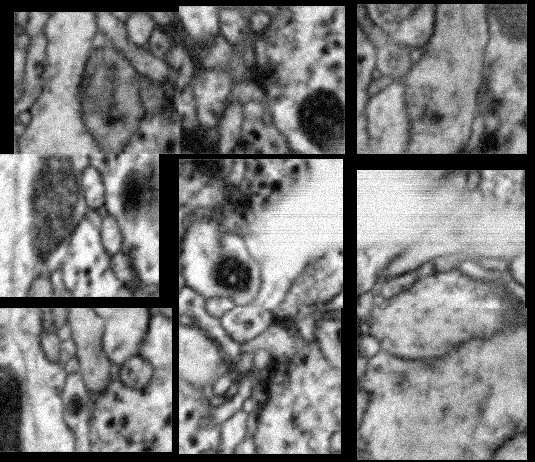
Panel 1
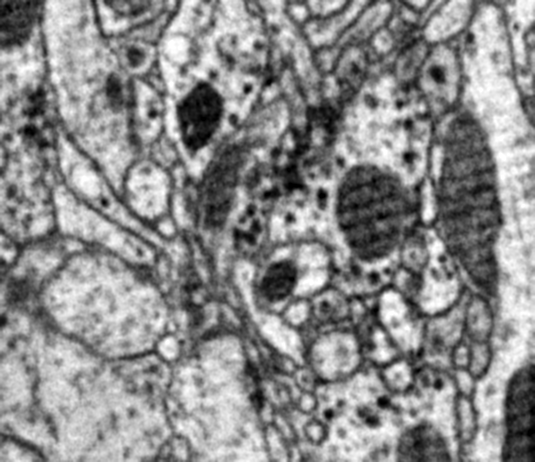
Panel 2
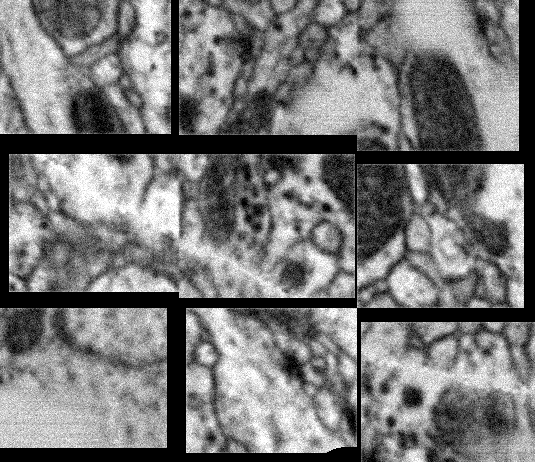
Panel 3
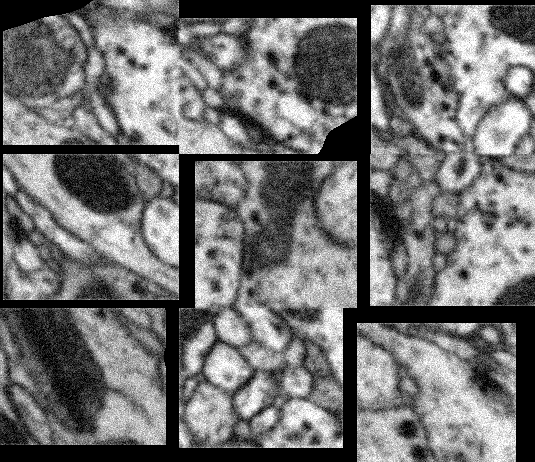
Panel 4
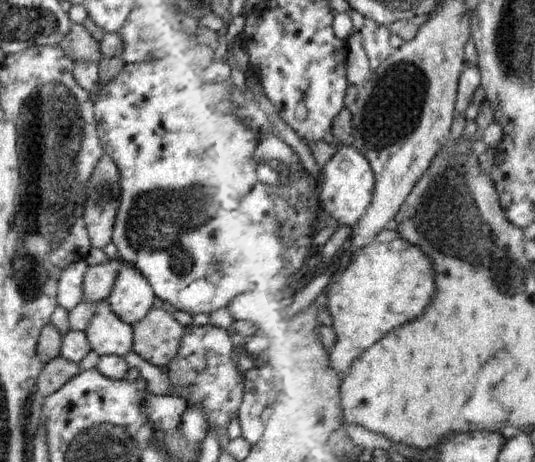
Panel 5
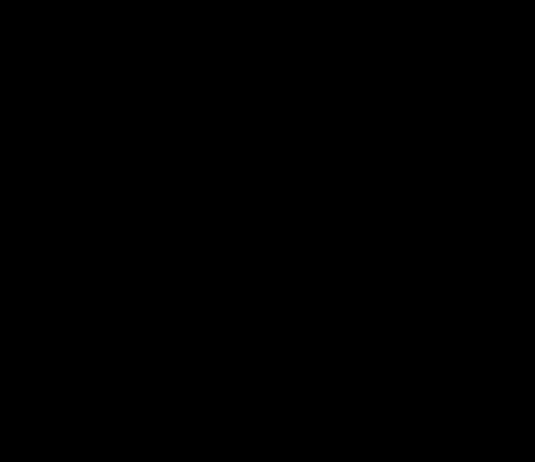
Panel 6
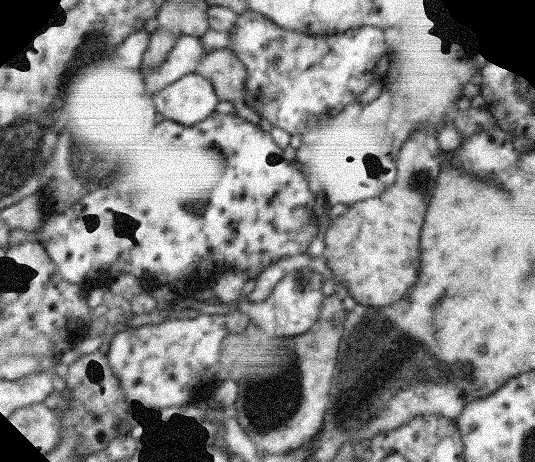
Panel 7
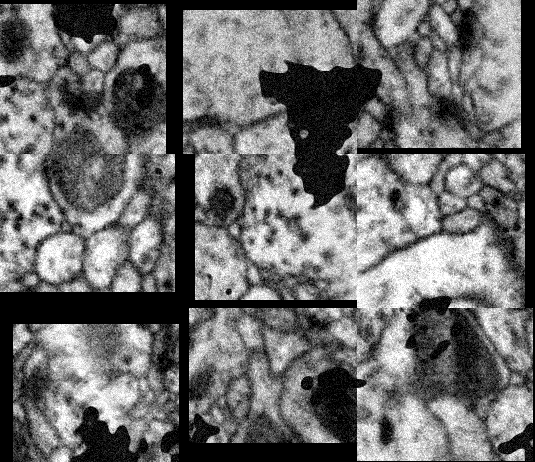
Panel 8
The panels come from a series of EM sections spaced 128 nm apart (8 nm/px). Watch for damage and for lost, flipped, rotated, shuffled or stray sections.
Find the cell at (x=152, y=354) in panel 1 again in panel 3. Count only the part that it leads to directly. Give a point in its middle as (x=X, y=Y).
(x=430, y=328)

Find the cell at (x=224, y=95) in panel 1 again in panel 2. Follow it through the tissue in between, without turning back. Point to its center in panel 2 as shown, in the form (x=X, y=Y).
(x=287, y=37)

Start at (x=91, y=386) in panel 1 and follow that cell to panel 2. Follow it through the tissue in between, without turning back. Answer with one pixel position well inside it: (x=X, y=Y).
(x=443, y=333)

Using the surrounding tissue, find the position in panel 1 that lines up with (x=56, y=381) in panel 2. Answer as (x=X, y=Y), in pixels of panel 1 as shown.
(x=470, y=378)

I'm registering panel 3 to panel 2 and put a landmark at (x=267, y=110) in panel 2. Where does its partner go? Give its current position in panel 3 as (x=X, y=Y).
(x=247, y=97)

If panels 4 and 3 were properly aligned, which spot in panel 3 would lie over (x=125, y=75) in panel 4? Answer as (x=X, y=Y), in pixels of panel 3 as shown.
(x=160, y=38)

